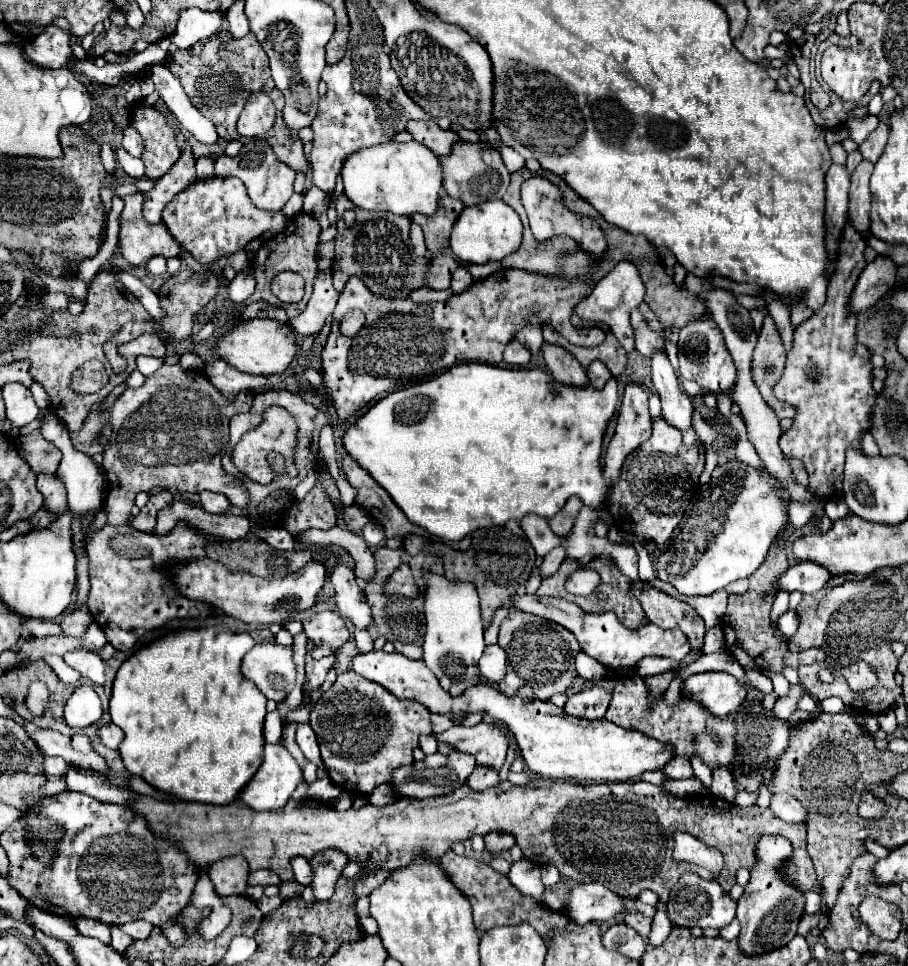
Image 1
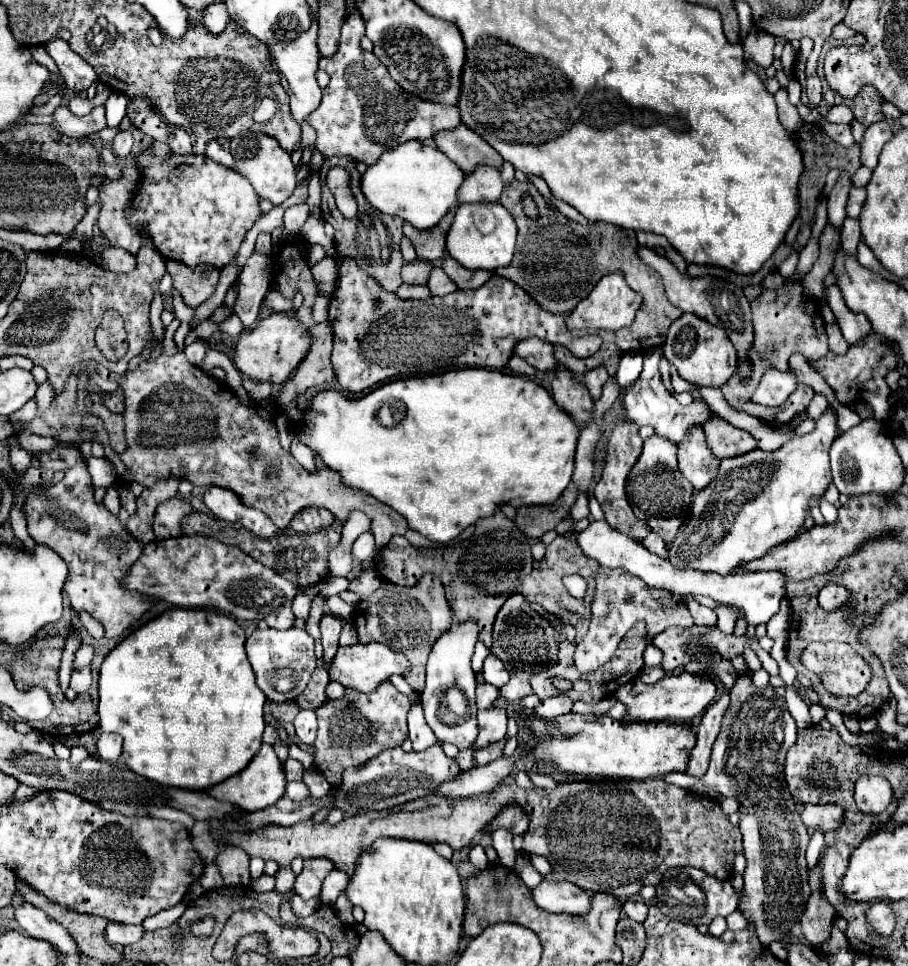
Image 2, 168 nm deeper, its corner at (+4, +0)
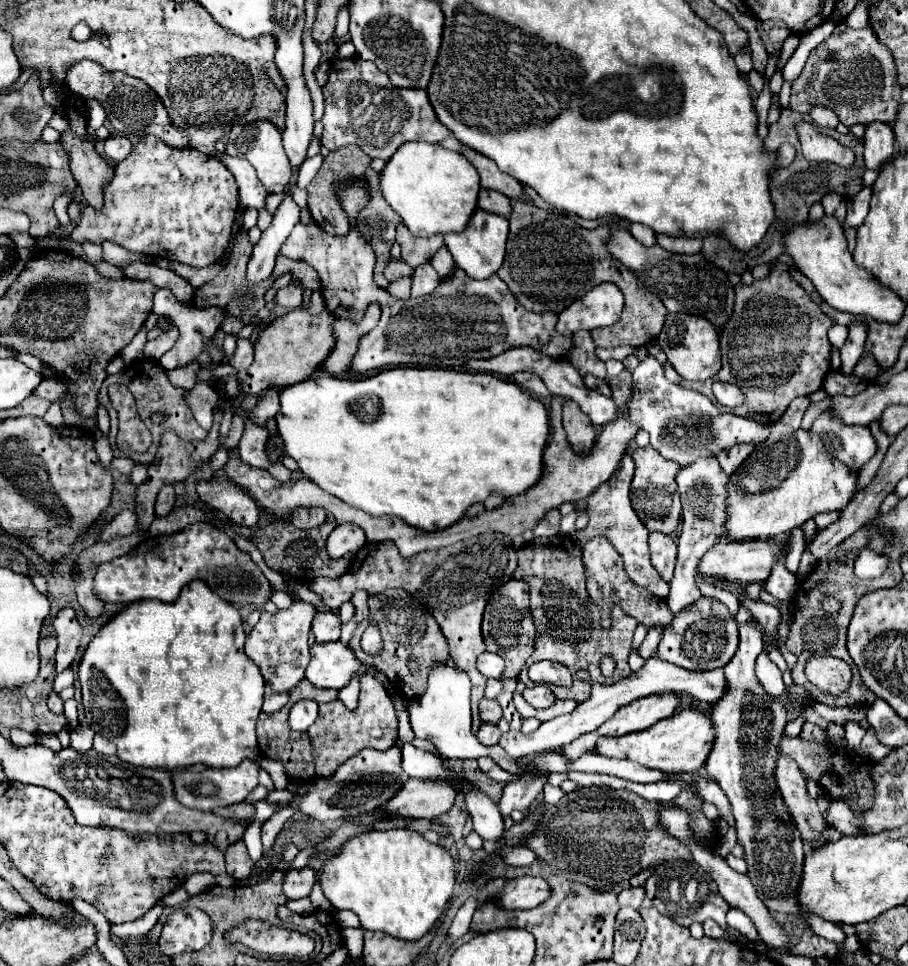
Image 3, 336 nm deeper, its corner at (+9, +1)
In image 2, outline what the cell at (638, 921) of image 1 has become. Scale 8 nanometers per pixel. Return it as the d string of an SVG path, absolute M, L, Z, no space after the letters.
M626 901L624 903L624 913L630 917L630 919L634 919L634 921L640 921L640 923L644 923L644 917L646 917L646 913L648 913L648 907L642 903L642 901Z

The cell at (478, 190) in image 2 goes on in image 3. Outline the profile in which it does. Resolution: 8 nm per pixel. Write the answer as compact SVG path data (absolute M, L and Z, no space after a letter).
M481 190L479 194L479 208L491 214L499 214L505 218L511 218L511 200L495 190Z

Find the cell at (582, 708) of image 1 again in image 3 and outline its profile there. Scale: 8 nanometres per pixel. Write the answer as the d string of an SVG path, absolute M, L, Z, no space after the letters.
M535 686L535 688L525 688L523 698L533 706L533 708L549 708L555 702L553 692L547 686Z

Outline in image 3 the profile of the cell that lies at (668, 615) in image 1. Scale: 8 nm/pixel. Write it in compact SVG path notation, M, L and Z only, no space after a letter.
M601 536L591 538L583 546L583 562L585 562L587 574L589 574L589 578L587 578L589 598L603 612L603 628L609 628L609 624L611 624L611 608L613 606L621 606L627 614L631 614L637 622L645 624L647 628L653 626L653 624L665 624L667 626L671 622L673 616L671 616L665 600L653 596L645 588L639 588L637 584L631 582L631 578L627 578L625 568L623 568L623 560L607 538L601 538Z

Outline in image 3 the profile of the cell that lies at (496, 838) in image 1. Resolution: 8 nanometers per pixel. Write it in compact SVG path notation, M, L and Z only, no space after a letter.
M529 772L529 774L523 774L521 778L509 782L503 790L503 798L499 802L499 810L501 814L511 814L511 810L521 810L521 812L527 812L531 802L535 798L541 796L543 792L543 786L547 784L547 774L549 772Z

